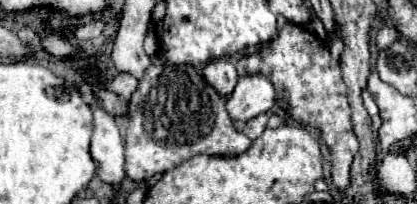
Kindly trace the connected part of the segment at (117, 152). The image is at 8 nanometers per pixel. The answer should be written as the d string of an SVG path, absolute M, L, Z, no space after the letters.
M97 99L91 103L91 107L93 107L93 125L95 125L91 139L91 155L99 165L97 177L117 187L125 177L123 141L115 119L99 107Z

